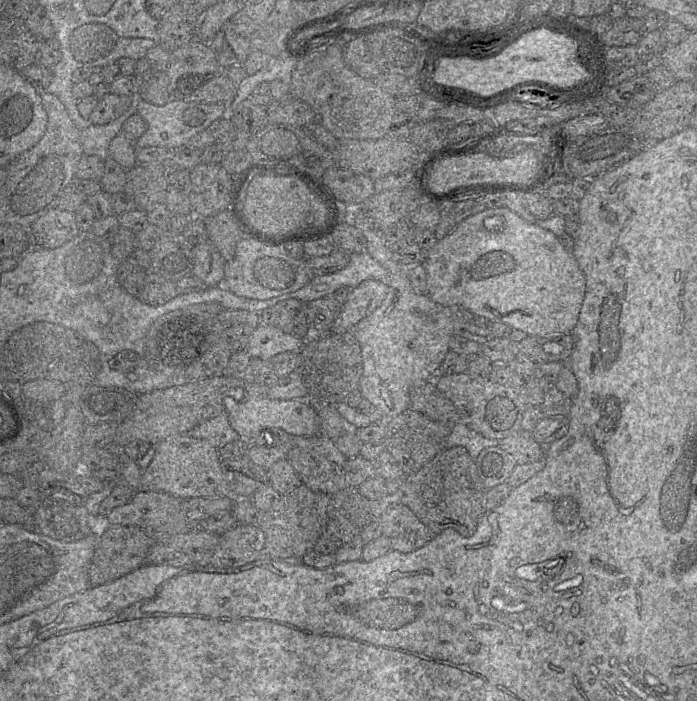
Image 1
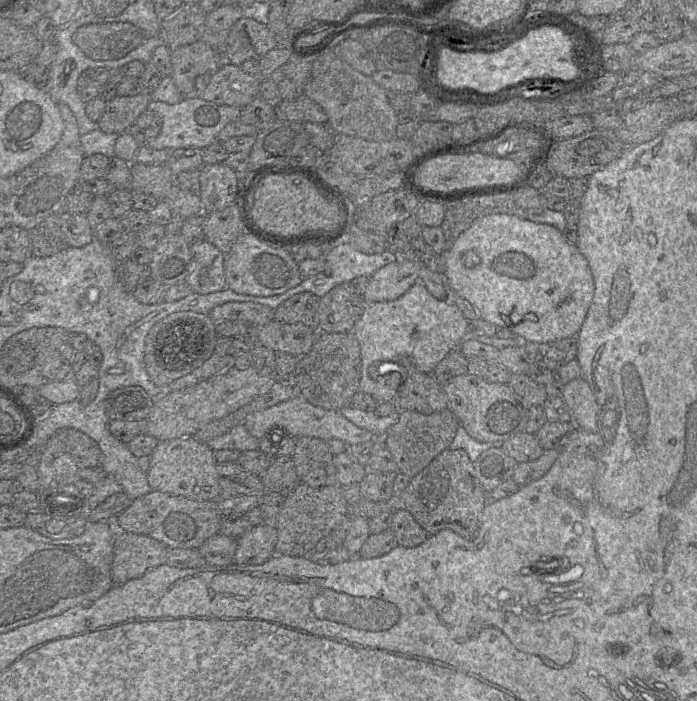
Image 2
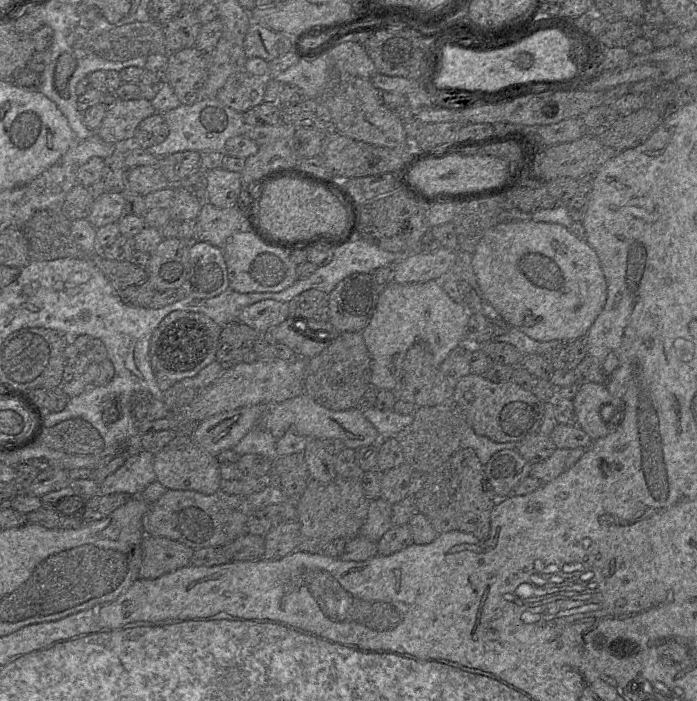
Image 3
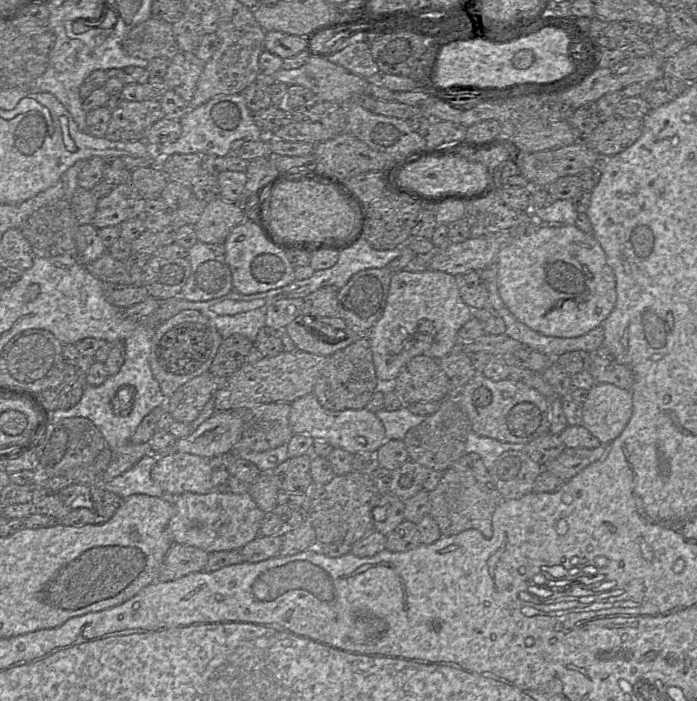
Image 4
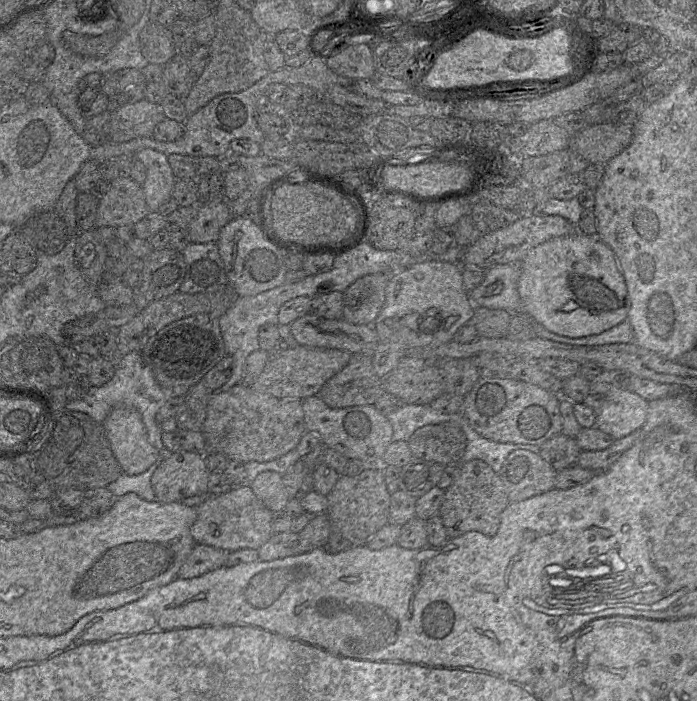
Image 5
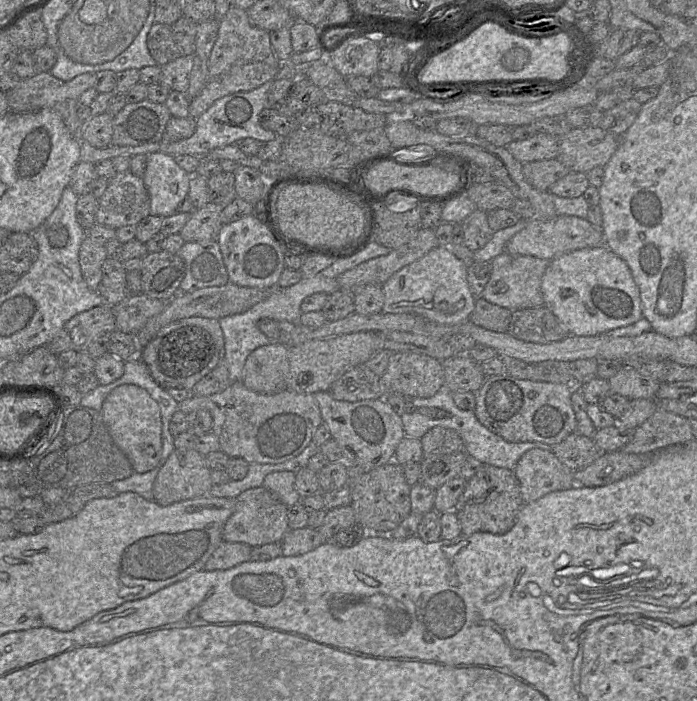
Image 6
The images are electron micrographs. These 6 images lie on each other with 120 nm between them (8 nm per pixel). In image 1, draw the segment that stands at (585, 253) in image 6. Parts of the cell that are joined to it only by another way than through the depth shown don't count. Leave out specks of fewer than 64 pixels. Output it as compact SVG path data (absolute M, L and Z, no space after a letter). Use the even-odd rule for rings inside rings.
M507 208L488 209L462 221L449 235L439 239L435 246L426 251L424 267L427 275L427 294L432 301L449 308L462 307L489 321L496 321L508 326L510 329L523 331L527 336L571 334L577 324L585 296L585 277L572 252L568 251L560 239L552 232L527 222Z

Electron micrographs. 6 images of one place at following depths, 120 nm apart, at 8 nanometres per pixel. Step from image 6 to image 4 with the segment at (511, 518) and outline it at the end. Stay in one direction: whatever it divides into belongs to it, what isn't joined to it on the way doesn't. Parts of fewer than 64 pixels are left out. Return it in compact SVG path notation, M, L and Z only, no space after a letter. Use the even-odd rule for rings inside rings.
M469 453L461 456L443 472L437 487L429 492L429 501L429 515L436 521L443 536L475 529L490 539L493 535L492 517L503 498L481 457Z

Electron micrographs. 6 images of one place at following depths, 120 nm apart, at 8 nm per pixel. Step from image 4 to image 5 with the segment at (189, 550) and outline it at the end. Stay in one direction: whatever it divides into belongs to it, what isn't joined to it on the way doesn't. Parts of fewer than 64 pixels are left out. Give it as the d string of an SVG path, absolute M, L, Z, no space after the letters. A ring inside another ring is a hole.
M196 544L192 552L190 553L189 557L180 568L177 578L189 579L193 577L198 577L205 573L208 573L220 567L223 567L225 566L227 556L230 552L232 551L225 551L225 550L214 548L212 546L208 546L204 544Z

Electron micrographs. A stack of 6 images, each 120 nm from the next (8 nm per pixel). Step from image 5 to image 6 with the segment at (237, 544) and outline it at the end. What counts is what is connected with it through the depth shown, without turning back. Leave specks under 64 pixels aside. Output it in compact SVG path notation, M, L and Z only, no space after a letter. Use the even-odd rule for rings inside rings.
M261 486L247 489L235 498L234 511L224 525L222 538L223 542L238 542L257 547L269 543L281 543L289 529L287 506Z

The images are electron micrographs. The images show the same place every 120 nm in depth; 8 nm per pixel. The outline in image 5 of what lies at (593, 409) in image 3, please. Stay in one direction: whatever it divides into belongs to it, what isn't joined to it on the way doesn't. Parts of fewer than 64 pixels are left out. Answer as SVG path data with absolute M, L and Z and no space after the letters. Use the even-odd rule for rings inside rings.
M617 390L605 396L604 404L596 411L593 427L617 440L644 425L648 410L647 400L630 390Z

